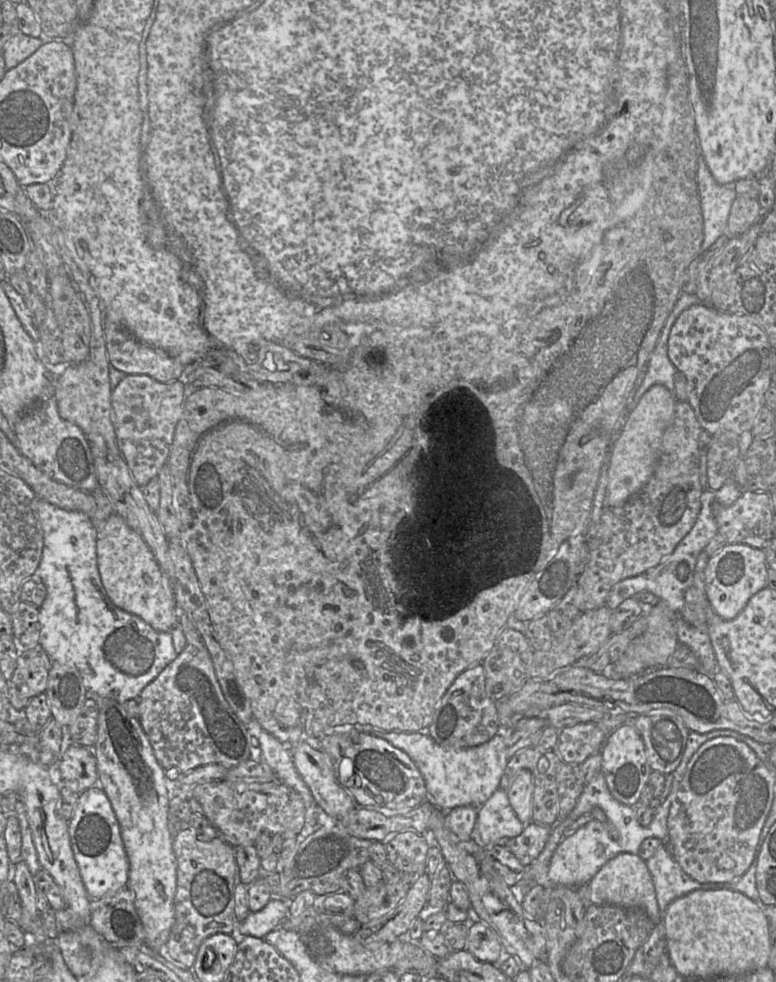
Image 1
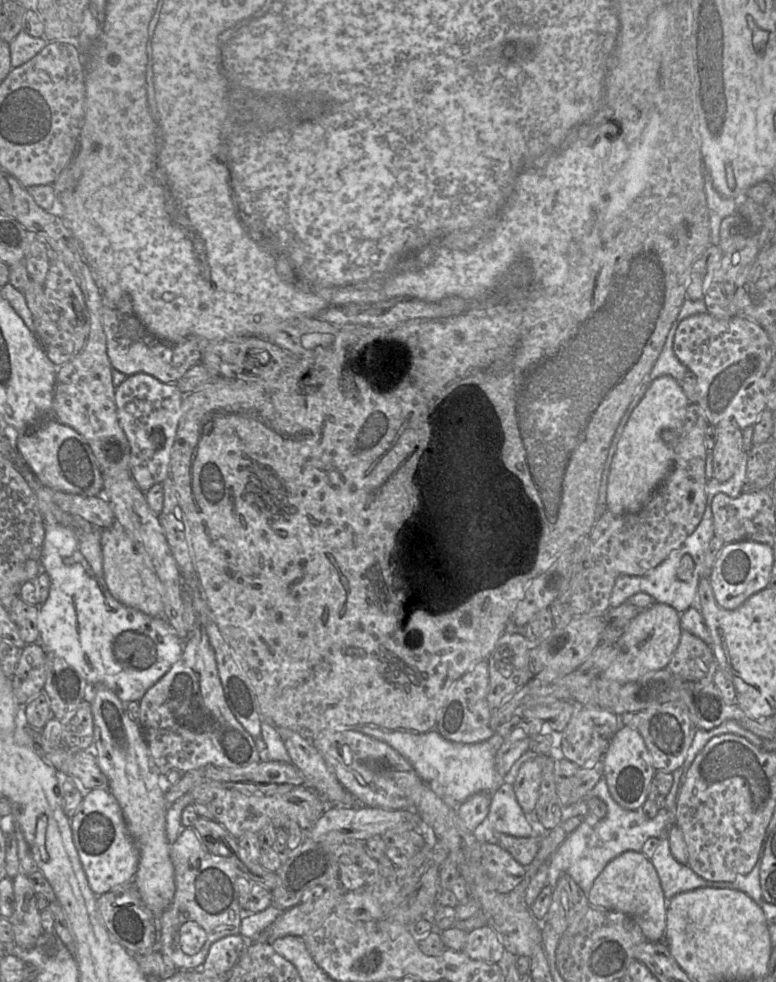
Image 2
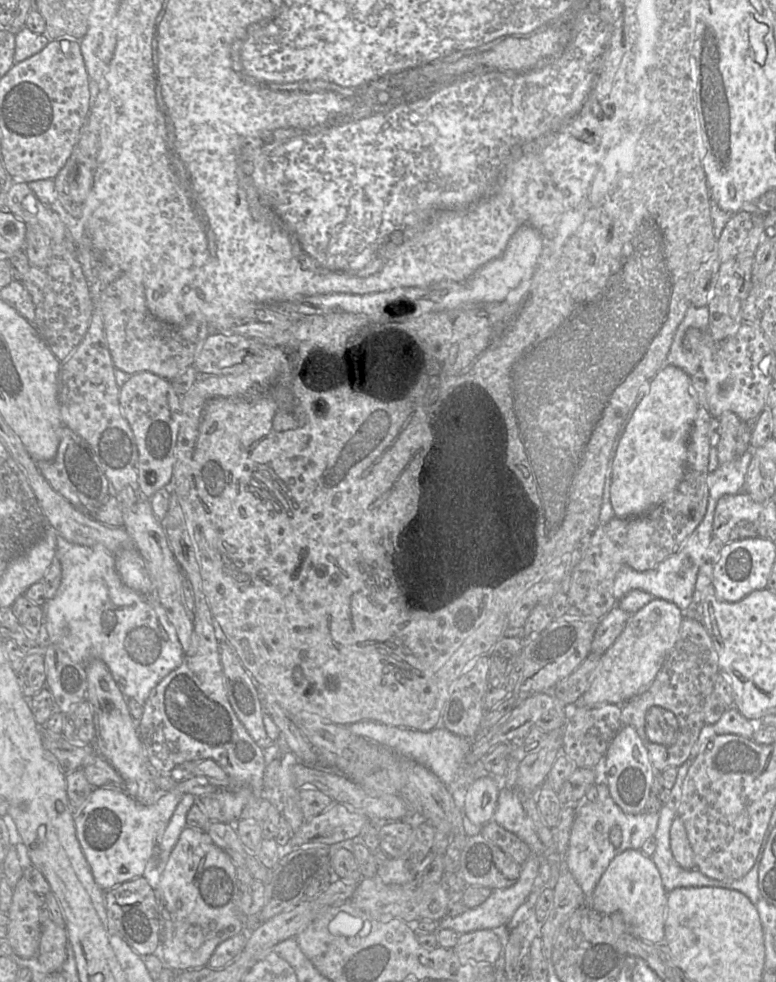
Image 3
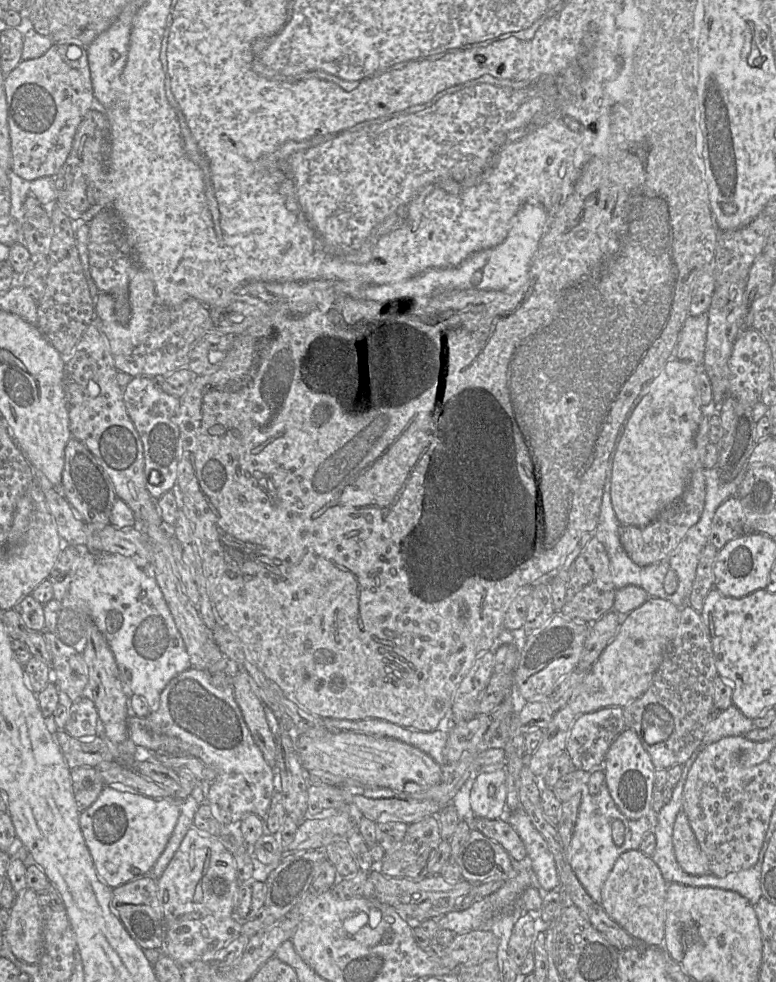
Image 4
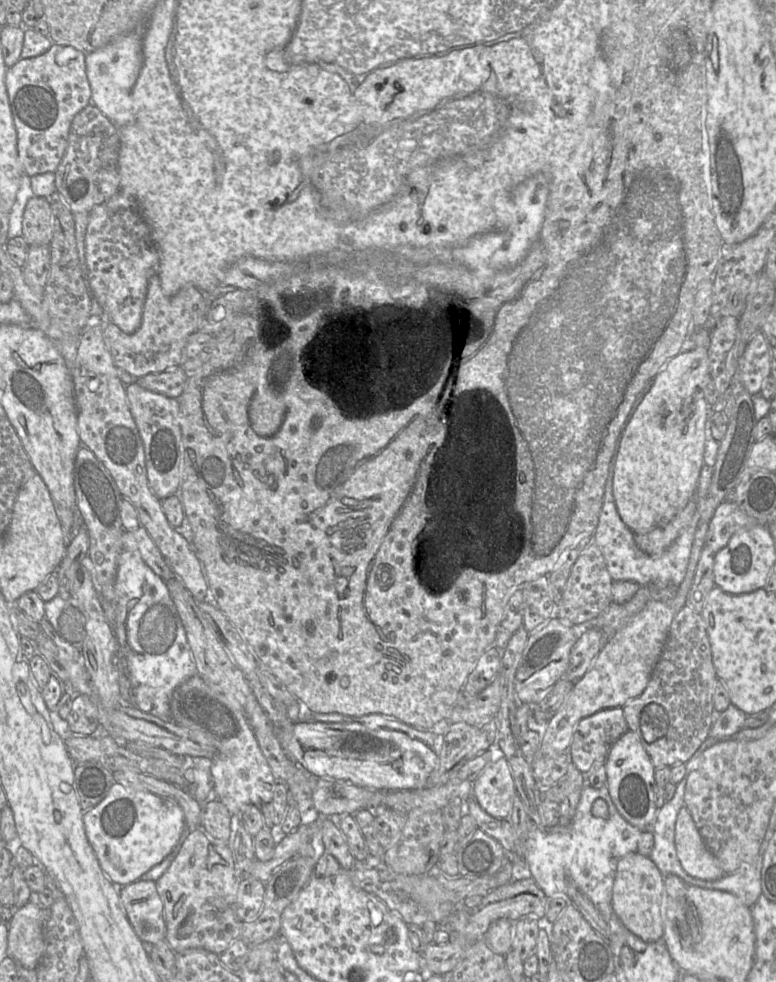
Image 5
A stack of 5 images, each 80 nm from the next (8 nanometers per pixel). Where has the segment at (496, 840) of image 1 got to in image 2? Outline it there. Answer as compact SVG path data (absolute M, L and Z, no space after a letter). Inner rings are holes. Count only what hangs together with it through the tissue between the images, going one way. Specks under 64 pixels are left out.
M503 783L492 794L487 818L482 822L495 833L514 837L534 835L534 820L525 815L517 801L513 783Z

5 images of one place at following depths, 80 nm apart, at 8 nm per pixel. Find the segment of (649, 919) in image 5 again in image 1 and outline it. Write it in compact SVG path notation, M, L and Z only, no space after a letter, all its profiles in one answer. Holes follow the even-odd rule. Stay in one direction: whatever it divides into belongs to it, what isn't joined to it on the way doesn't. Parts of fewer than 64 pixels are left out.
M623 852L609 860L589 882L588 903L641 909L655 925L662 920L652 876L639 854Z

